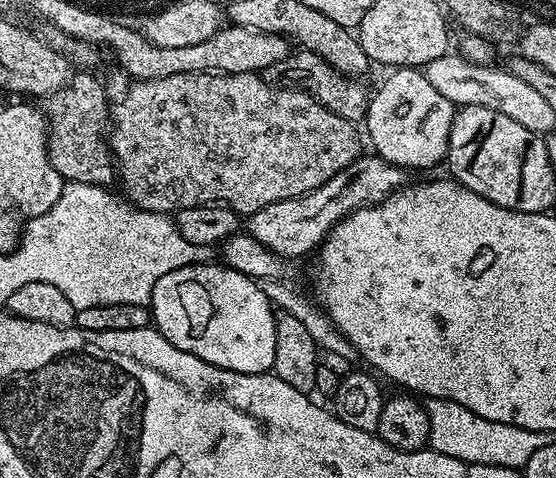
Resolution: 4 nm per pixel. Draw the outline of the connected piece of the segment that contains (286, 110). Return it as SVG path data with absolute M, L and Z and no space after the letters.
M213 72L211 74L175 74L174 76L166 76L165 78L155 78L154 80L136 80L131 83L132 87L125 92L120 98L120 103L113 105L110 110L110 149L114 159L114 165L118 171L119 181L124 181L123 197L131 202L133 206L140 210L149 210L155 214L171 215L173 212L181 210L182 208L194 208L195 206L210 206L213 204L226 204L237 214L247 216L258 212L258 208L266 208L266 204L278 204L278 200L290 200L294 196L302 196L306 192L310 192L314 188L318 188L322 184L326 184L326 180L330 180L330 176L338 176L338 172L342 172L349 166L351 162L356 161L361 157L362 150L360 150L360 138L362 142L362 134L360 134L357 127L350 120L346 120L342 116L338 116L334 112L330 112L330 108L326 108L316 100L314 96L310 96L306 90L293 90L287 86L274 86L267 78L261 76L259 73L254 74L222 74Z

